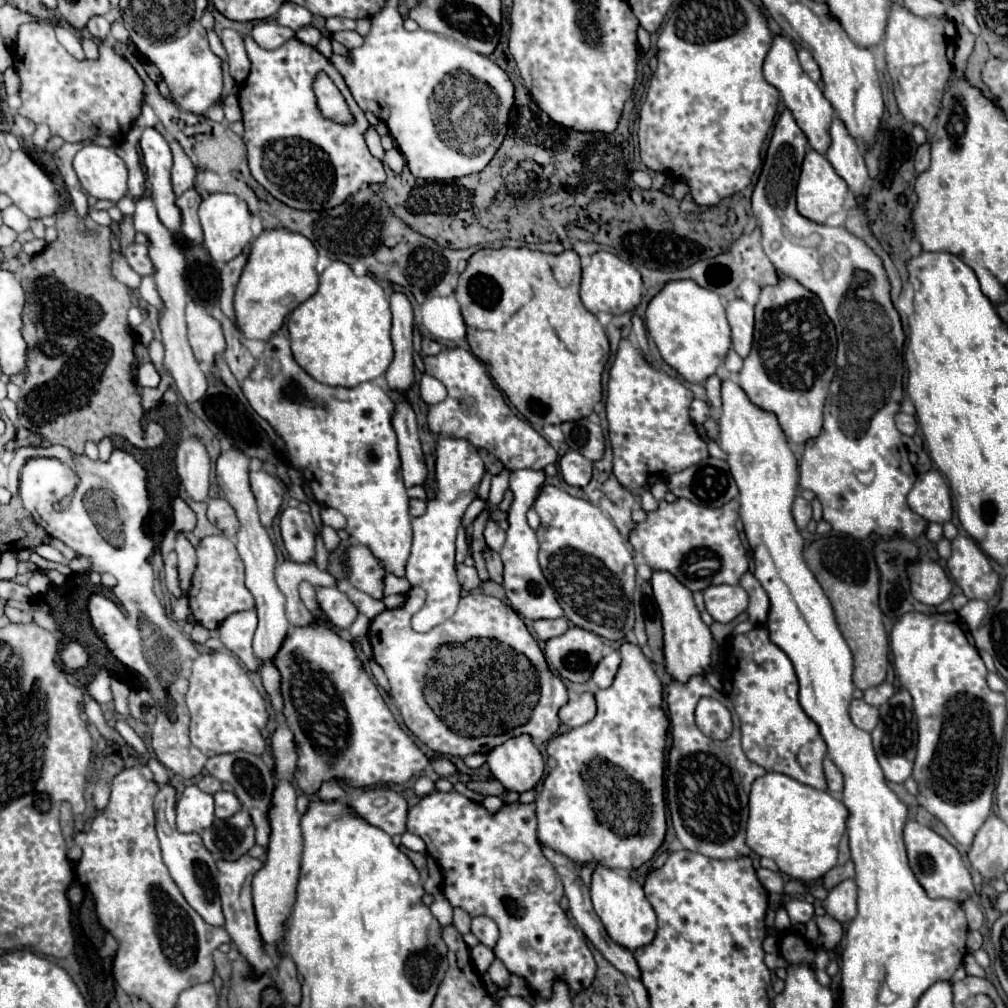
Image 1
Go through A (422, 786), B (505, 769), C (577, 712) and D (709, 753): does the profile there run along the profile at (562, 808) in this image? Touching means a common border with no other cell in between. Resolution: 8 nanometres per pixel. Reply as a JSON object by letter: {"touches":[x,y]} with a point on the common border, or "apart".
{"A":"apart","B":{"touches":[542,779]},"C":{"touches":[592,718]},"D":{"touches":[668,719]}}

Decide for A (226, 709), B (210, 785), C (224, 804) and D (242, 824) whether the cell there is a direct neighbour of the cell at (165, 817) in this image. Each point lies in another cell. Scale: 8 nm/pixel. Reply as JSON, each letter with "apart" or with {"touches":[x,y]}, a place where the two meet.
{"A":"apart","B":"apart","C":"apart","D":{"touches":[205,847]}}

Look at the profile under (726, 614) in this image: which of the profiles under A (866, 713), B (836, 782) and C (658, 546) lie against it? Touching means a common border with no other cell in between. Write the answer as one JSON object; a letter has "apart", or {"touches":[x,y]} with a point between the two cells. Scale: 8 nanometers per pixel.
{"A":"apart","B":"apart","C":{"touches":[719,583]}}

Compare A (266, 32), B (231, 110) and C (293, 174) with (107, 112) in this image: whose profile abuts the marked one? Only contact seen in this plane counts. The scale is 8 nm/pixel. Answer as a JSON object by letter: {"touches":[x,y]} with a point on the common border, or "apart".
{"A":"apart","B":"apart","C":"apart"}

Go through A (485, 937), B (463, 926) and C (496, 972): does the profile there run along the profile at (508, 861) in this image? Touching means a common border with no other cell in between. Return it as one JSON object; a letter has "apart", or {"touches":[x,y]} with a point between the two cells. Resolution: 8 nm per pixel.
{"A":{"touches":[493,922]},"B":{"touches":[463,910]},"C":{"touches":[503,964]}}

